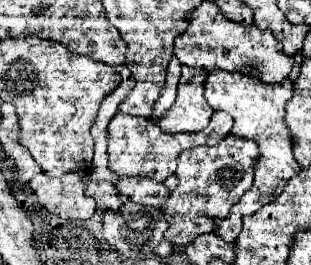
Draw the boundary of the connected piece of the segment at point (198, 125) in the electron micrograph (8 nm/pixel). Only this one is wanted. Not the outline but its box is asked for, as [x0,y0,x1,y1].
[157,67,213,133]

